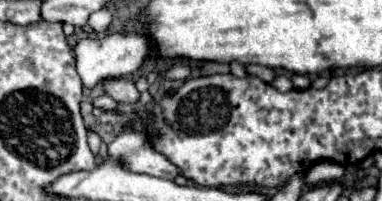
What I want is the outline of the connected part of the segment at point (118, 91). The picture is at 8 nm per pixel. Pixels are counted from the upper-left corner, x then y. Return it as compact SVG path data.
M130 77L106 79L104 93L110 95L118 103L136 103L140 99L140 91L134 87L134 81Z

